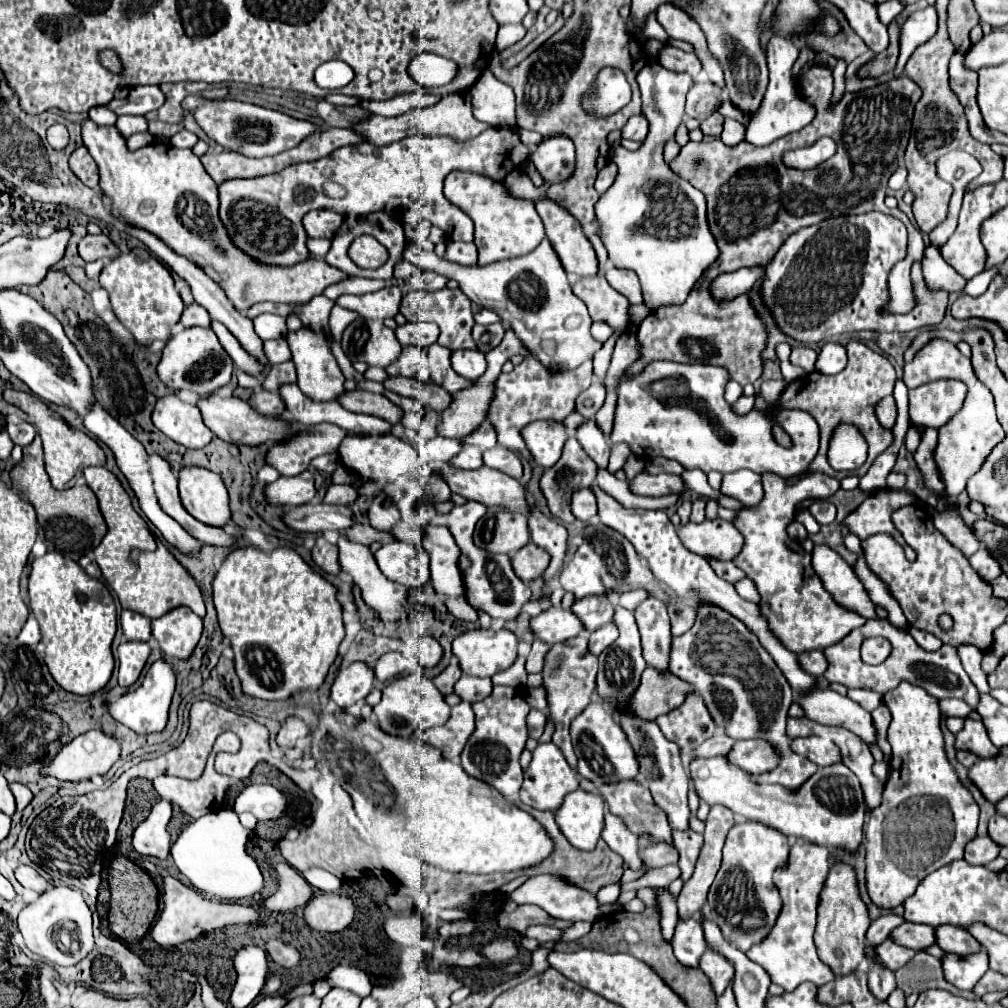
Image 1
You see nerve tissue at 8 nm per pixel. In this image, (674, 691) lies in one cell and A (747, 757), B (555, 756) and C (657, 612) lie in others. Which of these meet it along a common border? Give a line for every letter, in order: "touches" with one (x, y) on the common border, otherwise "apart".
A: apart
B: apart
C: touches (657, 668)

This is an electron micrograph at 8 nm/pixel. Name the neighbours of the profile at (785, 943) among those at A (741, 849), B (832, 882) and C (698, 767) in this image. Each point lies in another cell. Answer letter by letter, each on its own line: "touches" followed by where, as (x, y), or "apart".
A: touches (779, 896)
B: touches (816, 924)
C: touches (811, 842)

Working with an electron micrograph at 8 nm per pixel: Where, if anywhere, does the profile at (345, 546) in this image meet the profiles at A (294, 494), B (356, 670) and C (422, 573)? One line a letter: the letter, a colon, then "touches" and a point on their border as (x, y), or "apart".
A: apart
B: apart
C: touches (386, 576)

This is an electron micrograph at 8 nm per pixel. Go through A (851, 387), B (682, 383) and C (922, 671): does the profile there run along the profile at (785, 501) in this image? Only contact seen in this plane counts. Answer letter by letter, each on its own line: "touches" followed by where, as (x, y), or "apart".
A: touches (824, 474)
B: touches (775, 474)
C: touches (845, 636)

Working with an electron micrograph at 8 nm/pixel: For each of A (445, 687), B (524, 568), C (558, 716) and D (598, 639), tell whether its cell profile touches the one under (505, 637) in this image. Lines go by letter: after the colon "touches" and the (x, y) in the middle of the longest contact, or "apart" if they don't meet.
A: touches (458, 664)
B: apart
C: apart
D: apart

